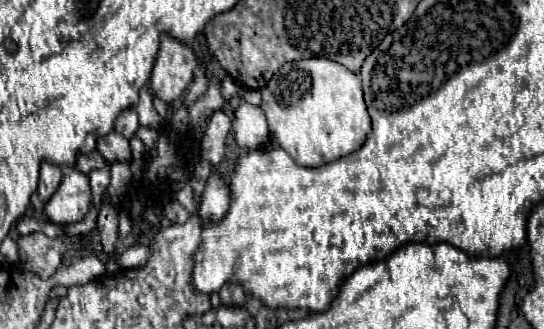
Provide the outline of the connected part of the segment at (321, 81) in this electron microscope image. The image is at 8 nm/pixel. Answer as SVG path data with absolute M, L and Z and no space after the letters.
M326 58L286 62L262 88L260 108L278 144L302 166L322 166L348 156L364 144L372 130L360 78L346 66Z

